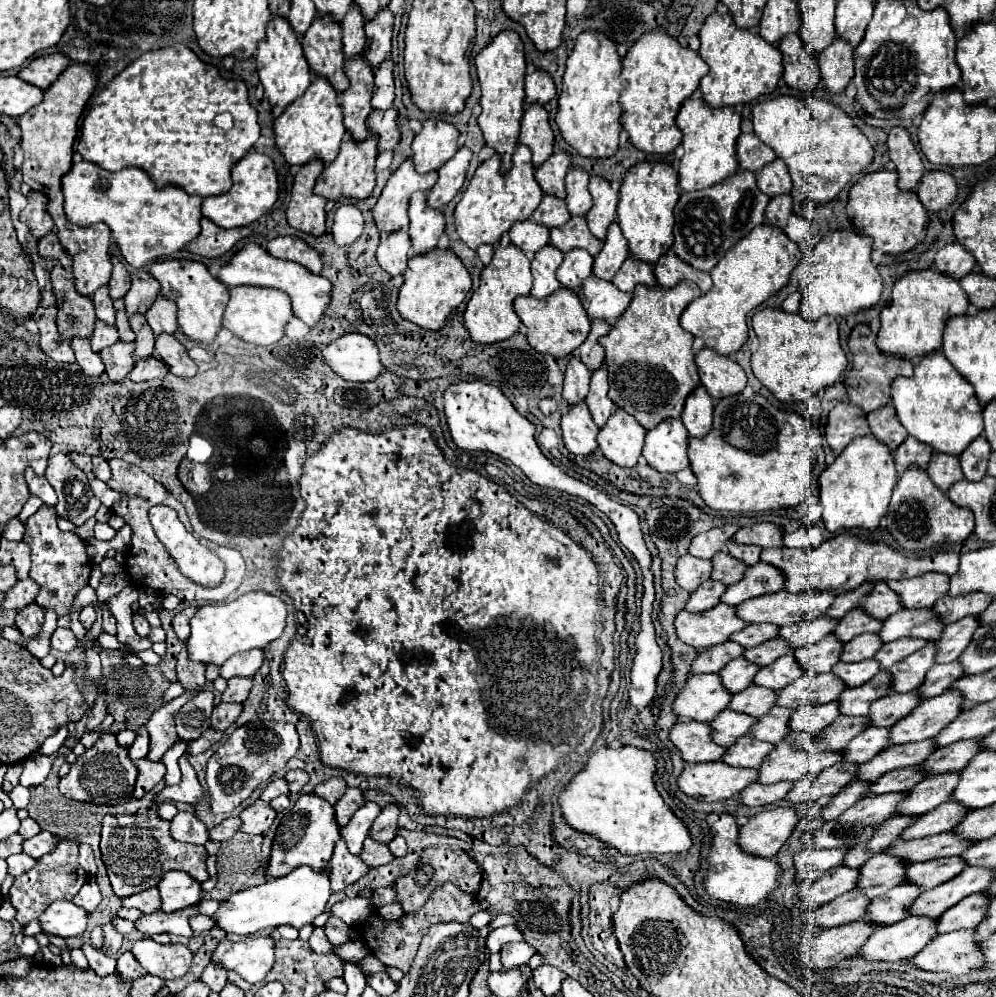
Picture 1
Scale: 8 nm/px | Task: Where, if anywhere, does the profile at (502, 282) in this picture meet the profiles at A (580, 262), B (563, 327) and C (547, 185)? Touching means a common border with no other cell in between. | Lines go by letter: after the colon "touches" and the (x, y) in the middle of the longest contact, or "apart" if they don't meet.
A: apart
B: touches (514, 308)
C: apart

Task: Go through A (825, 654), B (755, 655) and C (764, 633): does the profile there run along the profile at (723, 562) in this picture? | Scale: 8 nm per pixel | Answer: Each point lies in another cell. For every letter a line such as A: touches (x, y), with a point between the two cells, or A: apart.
A: apart
B: apart
C: apart

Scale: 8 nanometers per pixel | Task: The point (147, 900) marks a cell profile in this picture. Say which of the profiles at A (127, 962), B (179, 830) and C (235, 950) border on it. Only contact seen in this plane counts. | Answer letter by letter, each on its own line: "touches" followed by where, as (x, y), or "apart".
A: apart
B: apart
C: apart

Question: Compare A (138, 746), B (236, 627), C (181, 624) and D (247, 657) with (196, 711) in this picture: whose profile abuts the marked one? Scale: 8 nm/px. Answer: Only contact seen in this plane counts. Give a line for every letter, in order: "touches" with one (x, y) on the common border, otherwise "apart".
A: apart
B: apart
C: apart
D: apart

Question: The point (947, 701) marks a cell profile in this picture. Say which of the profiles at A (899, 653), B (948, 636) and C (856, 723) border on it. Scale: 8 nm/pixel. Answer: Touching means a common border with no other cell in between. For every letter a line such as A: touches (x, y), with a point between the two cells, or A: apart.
A: apart
B: apart
C: apart

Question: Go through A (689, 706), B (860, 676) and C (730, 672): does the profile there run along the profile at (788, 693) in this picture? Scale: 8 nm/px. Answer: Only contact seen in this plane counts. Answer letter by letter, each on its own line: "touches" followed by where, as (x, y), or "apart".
A: apart
B: touches (839, 678)
C: apart

